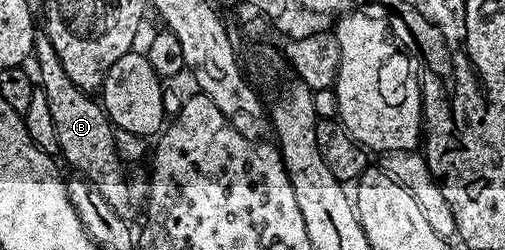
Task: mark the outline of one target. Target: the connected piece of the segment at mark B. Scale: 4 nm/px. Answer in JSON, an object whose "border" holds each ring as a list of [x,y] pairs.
{"border":[[[47,33],[37,34],[36,46],[34,48],[34,60],[36,59],[35,78],[38,85],[42,89],[42,93],[46,93],[46,102],[50,105],[50,117],[54,117],[54,130],[58,132],[58,145],[60,146],[59,154],[64,155],[64,159],[73,167],[77,176],[87,179],[88,184],[102,195],[106,205],[110,205],[110,209],[114,209],[114,213],[122,216],[129,214],[128,210],[132,207],[132,187],[128,184],[128,175],[126,165],[118,157],[118,149],[116,148],[116,131],[112,126],[103,106],[99,102],[96,103],[91,94],[82,89],[78,89],[78,85],[74,85],[74,81],[70,81],[66,69],[62,69],[62,61],[58,61],[58,53],[54,53],[54,45],[50,41]]]}

